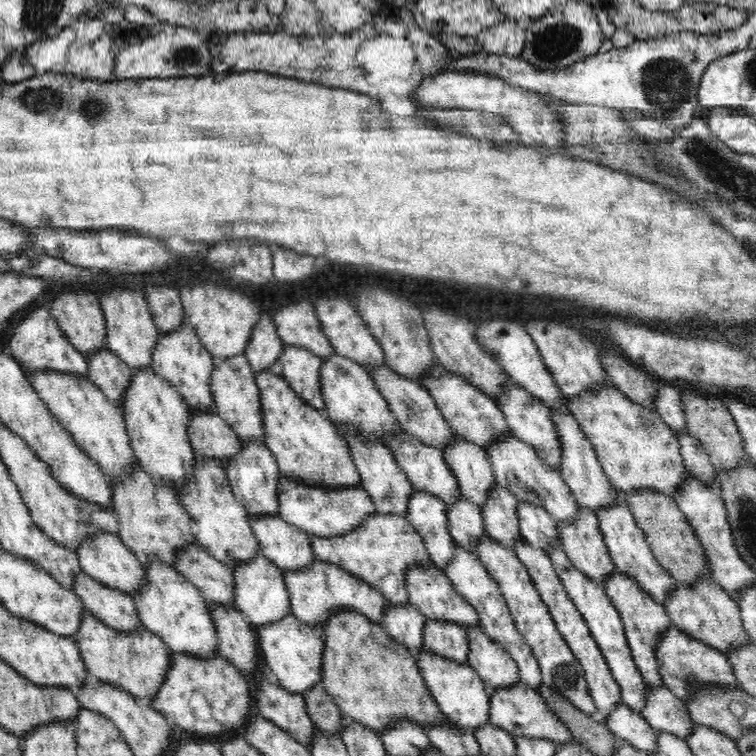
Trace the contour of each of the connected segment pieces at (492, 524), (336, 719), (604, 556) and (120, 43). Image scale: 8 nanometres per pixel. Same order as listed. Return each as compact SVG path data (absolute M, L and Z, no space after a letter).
M496 484L488 494L488 502L482 506L487 535L510 549L513 549L522 538L518 520L518 502L518 497Z
M316 682L304 696L305 706L312 721L322 734L340 735L345 716L330 694L324 690L321 683Z
M580 505L580 512L576 516L576 521L572 523L557 523L557 530L561 539L561 548L566 552L572 565L604 588L606 579L617 569L601 534L597 512L588 510Z
M81 16L72 28L76 30L76 40L68 46L68 60L64 72L84 79L110 82L115 77L117 55L126 42L125 32L120 25L106 23L100 19Z

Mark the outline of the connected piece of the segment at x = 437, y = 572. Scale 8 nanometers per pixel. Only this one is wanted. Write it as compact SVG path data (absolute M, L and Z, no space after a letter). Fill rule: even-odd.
M434 564L432 567L409 567L405 581L409 593L409 603L418 608L426 618L452 622L462 626L465 630L480 626L477 611L468 602L465 602L464 598L454 589L453 582L448 579L444 570L438 569Z

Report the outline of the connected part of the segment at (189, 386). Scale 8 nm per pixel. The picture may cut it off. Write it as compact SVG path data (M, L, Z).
M184 322L182 327L172 332L159 332L156 346L152 350L152 370L160 375L164 380L174 385L178 392L191 408L200 410L214 410L214 397L212 397L212 366L214 366L212 354L200 342L196 334L196 329L188 322Z

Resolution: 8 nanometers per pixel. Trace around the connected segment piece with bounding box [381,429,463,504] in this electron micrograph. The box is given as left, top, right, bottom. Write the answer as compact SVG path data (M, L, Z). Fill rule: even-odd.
M404 429L400 430L400 432L384 436L381 441L390 449L390 452L394 455L394 459L396 459L396 463L406 473L408 481L412 483L412 487L416 491L433 494L446 504L458 502L460 498L463 498L456 475L452 473L452 469L450 469L448 463L444 460L442 449L424 444L419 438L412 436L412 434Z

